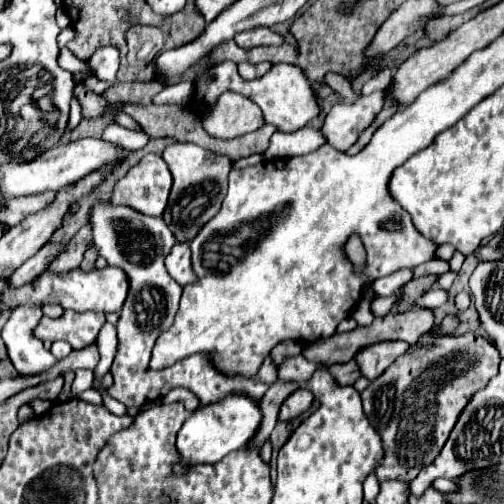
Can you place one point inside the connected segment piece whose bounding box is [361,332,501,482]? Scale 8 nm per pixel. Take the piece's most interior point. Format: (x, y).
(427, 389)

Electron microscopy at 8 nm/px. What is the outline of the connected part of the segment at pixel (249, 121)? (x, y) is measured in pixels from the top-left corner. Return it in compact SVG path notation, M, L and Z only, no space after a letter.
M231 92L217 102L217 108L209 108L201 122L211 136L231 140L263 126L263 116L249 98Z

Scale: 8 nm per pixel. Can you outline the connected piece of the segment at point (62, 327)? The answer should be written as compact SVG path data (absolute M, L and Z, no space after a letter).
M65 310L59 318L43 316L33 328L33 336L39 340L69 340L73 348L85 348L91 344L101 326L105 324L105 312L75 312Z

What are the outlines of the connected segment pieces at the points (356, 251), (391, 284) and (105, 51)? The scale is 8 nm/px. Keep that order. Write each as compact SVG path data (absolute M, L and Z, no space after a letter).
M352 234L349 237L345 245L345 251L355 270L363 270L365 268L367 256L360 237L357 234Z
M401 268L401 270L397 270L397 272L389 274L389 276L383 276L383 278L375 280L373 290L379 296L391 296L401 284L407 284L411 278L413 278L413 268L409 268L409 270Z
M113 46L97 48L95 54L87 60L87 64L93 68L99 80L113 82L117 76L117 68L119 68L119 50Z

